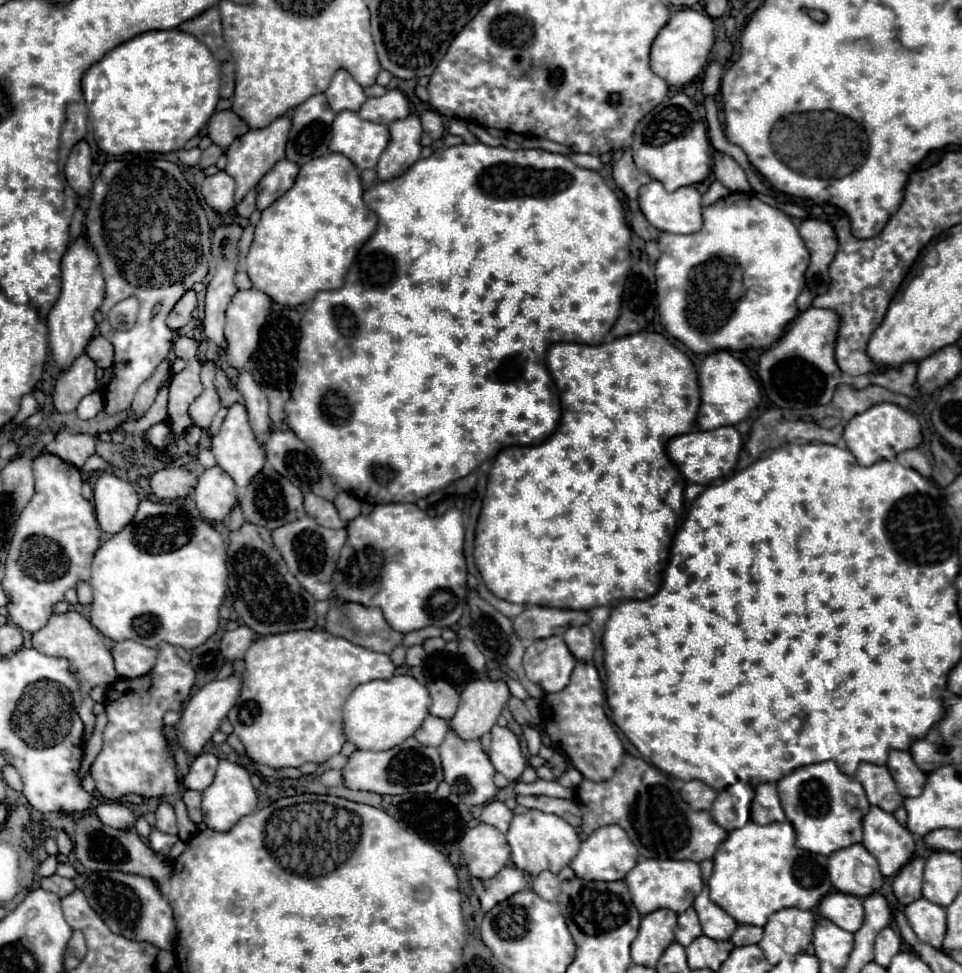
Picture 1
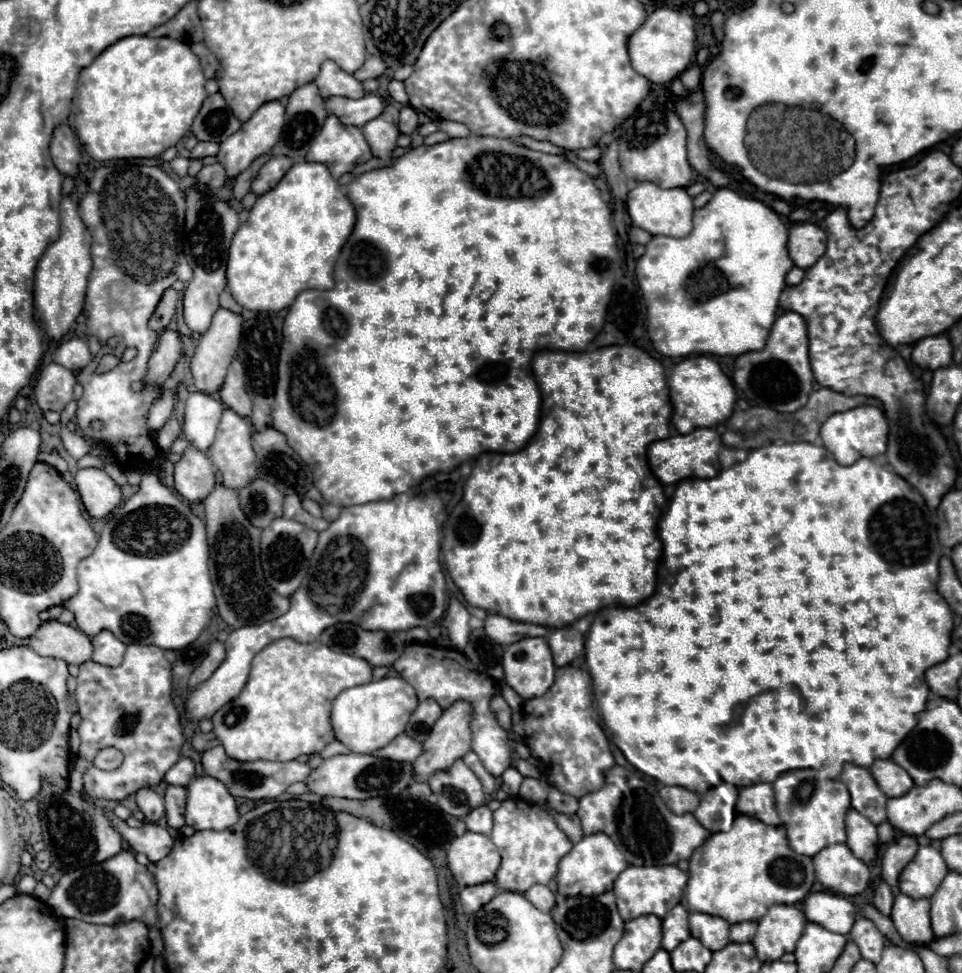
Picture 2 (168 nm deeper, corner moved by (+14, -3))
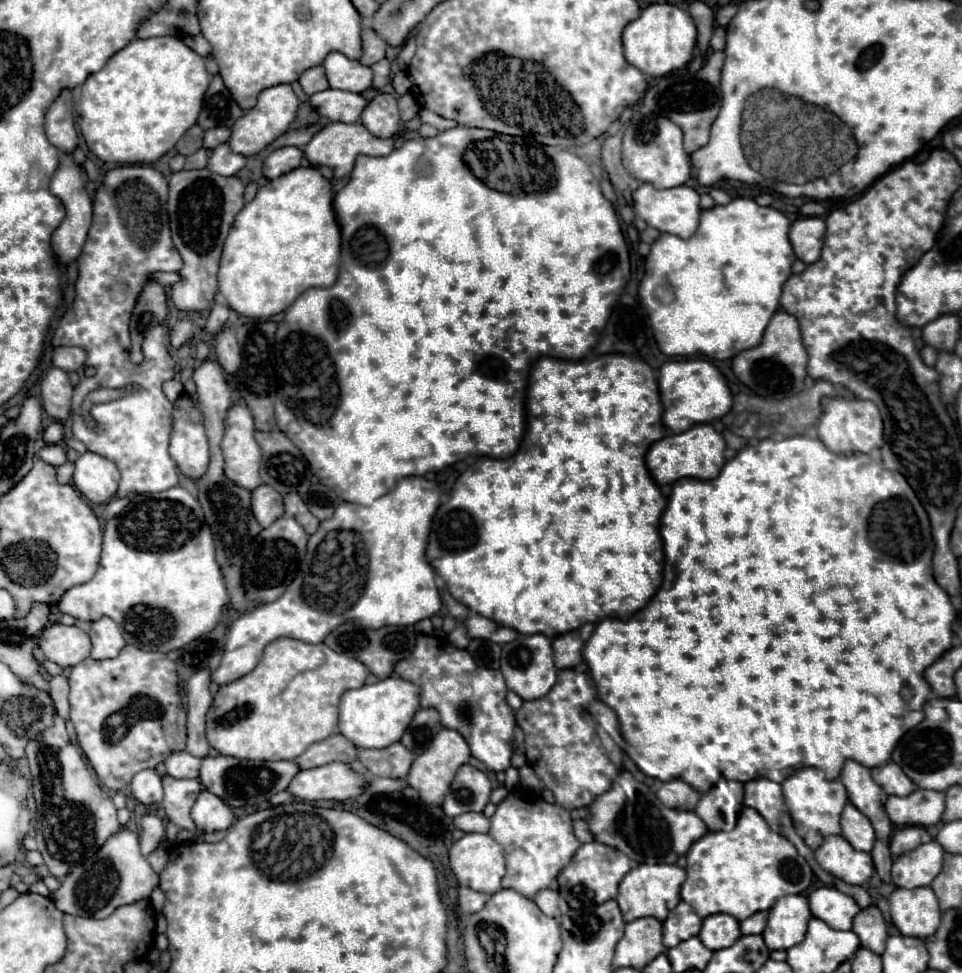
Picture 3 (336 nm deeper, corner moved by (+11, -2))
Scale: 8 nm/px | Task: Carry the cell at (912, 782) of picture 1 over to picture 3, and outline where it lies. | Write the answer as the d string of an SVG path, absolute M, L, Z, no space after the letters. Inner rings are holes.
M887 762L885 766L877 766L871 770L875 782L885 790L885 794L895 794L895 796L907 796L911 794L917 786L895 766L895 762Z

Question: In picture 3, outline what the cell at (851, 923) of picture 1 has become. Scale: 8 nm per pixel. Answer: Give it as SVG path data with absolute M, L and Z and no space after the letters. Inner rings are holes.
M821 886L809 894L811 914L835 930L851 930L853 916L861 910L857 902L831 886Z

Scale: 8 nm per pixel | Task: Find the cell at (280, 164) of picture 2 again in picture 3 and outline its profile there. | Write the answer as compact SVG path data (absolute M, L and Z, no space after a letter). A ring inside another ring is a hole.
M297 146L277 148L277 150L273 150L273 152L265 158L263 174L265 174L269 180L279 178L281 174L287 174L287 172L299 168L299 166L301 166L301 160L303 160L303 150L297 148Z

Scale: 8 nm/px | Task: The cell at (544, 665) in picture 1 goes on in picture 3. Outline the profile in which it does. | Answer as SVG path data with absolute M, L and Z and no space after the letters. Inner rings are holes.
M533 634L533 636L519 636L513 642L503 644L501 674L507 682L507 688L513 690L519 698L537 700L545 696L555 684L555 676L557 676L557 668L553 666L551 640L543 634Z

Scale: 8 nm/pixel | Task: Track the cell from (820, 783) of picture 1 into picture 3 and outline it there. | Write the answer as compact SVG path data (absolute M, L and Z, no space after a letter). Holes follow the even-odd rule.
M801 768L793 776L789 776L783 784L785 804L795 822L797 834L805 840L809 848L817 848L825 836L841 834L839 816L847 804L847 790L839 780L827 780L825 772L819 768Z

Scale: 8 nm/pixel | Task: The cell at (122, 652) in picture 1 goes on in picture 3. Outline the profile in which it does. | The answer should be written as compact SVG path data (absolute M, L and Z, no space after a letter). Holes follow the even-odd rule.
M99 618L99 620L91 622L89 638L93 642L91 658L95 658L95 660L115 658L121 652L121 648L125 646L123 634L111 618Z

